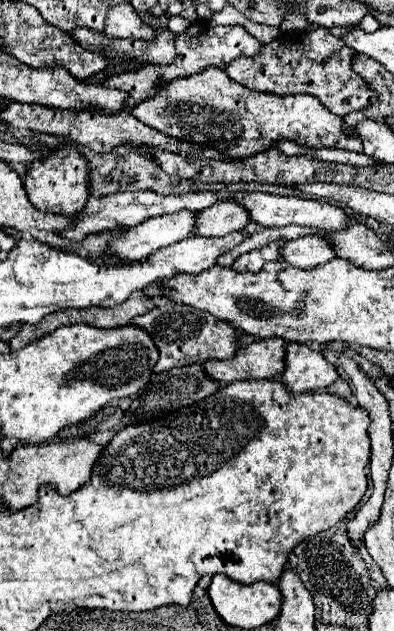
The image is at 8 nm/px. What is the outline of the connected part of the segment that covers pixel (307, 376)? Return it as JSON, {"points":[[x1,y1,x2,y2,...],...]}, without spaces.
{"points":[[288,343,282,383,292,393,326,389,336,379,338,379,338,373,334,365,328,363,320,351,314,351,306,343]]}

